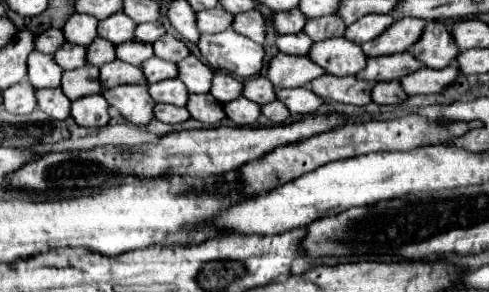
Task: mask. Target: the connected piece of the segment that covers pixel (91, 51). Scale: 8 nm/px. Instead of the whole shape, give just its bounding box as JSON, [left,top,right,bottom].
[86,37,114,67]

